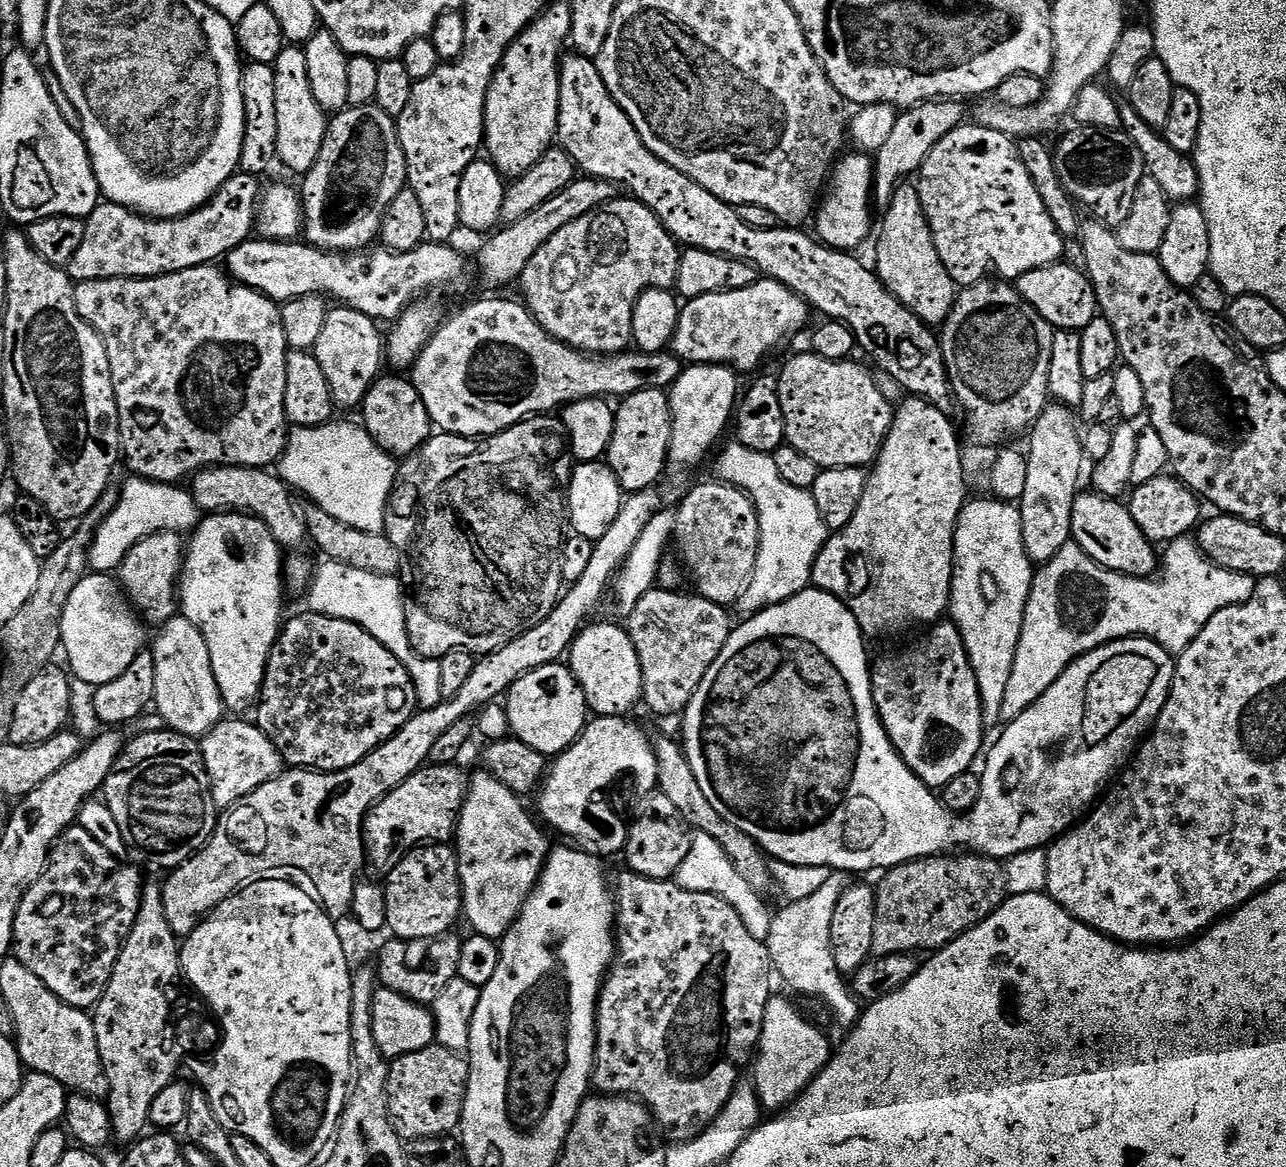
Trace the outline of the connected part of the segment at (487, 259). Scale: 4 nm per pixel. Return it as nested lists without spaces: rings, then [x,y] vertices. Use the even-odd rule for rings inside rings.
[[[577,178],[570,186],[566,186],[558,194],[554,194],[538,210],[523,216],[518,222],[501,227],[487,237],[488,240],[480,248],[480,272],[488,284],[512,284],[519,281],[526,270],[530,258],[534,256],[554,234],[570,222],[582,218],[586,214],[603,208],[610,200],[617,199],[617,185],[608,180]]]

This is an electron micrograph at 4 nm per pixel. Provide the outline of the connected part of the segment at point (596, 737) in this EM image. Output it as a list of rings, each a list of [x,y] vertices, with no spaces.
[[[596,716],[595,718],[589,719],[588,725],[584,728],[584,733],[582,733],[582,735],[580,735],[566,751],[561,752],[559,756],[551,761],[543,785],[538,792],[538,797],[540,796],[541,816],[539,816],[539,819],[543,821],[545,825],[548,823],[554,831],[561,832],[564,836],[569,836],[569,838],[572,839],[569,841],[571,841],[575,847],[590,853],[592,856],[609,858],[608,856],[614,855],[615,852],[616,855],[623,853],[624,843],[628,840],[628,829],[630,827],[628,815],[630,815],[631,812],[651,794],[651,792],[655,793],[660,783],[660,767],[658,766],[658,758],[656,757],[656,749],[653,741],[650,739],[650,736],[648,740],[647,734],[644,733],[638,725],[631,724],[630,721],[631,719],[622,716]]]

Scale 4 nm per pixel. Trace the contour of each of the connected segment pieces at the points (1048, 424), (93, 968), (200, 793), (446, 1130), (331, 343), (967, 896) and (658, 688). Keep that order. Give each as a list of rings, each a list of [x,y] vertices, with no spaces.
[[[1059,402],[1049,403],[1030,429],[1032,441],[1028,444],[1028,456],[1026,452],[1026,463],[1022,468],[1024,497],[1018,500],[1018,507],[1028,557],[1040,566],[1054,558],[1072,535],[1072,504],[1078,495],[1076,487],[1080,484],[1080,471],[1086,465],[1082,436],[1079,431],[1076,433],[1072,412],[1071,407]]]
[[[73,826],[56,841],[48,867],[40,879],[28,887],[16,910],[12,926],[15,959],[20,960],[30,974],[38,974],[38,978],[42,978],[48,989],[62,998],[62,1002],[75,1008],[95,1009],[110,982],[122,946],[138,918],[142,879],[138,869],[124,863],[128,862],[121,862],[102,850],[102,846],[98,846],[84,828]]]
[[[163,731],[144,732],[125,743],[124,751],[106,778],[102,799],[133,845],[136,843],[142,851],[156,856],[160,864],[179,866],[208,845],[208,840],[218,827],[218,809],[212,797],[212,783],[199,743],[193,737],[181,736],[179,732]]]
[[[433,1046],[400,1056],[388,1069],[388,1119],[404,1142],[455,1133],[464,1113],[467,1089],[468,1062],[463,1055]]]
[[[333,307],[324,319],[322,330],[316,339],[314,355],[326,382],[332,391],[332,399],[344,408],[359,409],[364,402],[364,395],[372,388],[377,376],[381,375],[380,360],[386,356],[386,340],[378,329],[377,321],[371,320],[353,308]]]
[[[941,854],[938,856],[925,856],[923,860],[911,860],[909,864],[899,864],[896,868],[889,868],[883,873],[880,880],[880,888],[875,889],[876,893],[876,921],[874,922],[874,942],[872,950],[876,956],[889,956],[899,952],[909,954],[920,954],[923,948],[927,950],[939,950],[945,944],[955,940],[964,932],[969,932],[976,924],[981,924],[989,914],[999,908],[1006,899],[1006,872],[1002,867],[1001,861],[993,860],[991,856],[982,856],[979,854]]]
[[[656,586],[627,613],[626,631],[638,650],[638,666],[642,666],[643,707],[648,707],[656,716],[679,717],[687,708],[690,698],[698,690],[706,670],[718,658],[718,654],[728,647],[734,620],[728,617],[729,609],[715,604],[695,594],[683,596],[683,591],[669,590]]]

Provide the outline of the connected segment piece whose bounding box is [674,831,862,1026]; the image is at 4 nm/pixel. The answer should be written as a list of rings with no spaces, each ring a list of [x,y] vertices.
[[[693,831],[687,845],[683,862],[675,875],[675,881],[680,888],[696,893],[714,893],[728,905],[734,907],[738,918],[744,920],[746,930],[754,934],[754,938],[766,941],[768,958],[775,975],[780,976],[796,992],[804,996],[814,996],[821,984],[826,984],[830,996],[830,1004],[836,1008],[832,1014],[840,1024],[855,1025],[862,1015],[862,1004],[853,996],[845,977],[834,966],[832,947],[830,946],[830,926],[834,906],[838,906],[838,898],[842,898],[850,883],[849,873],[833,871],[832,876],[822,883],[808,898],[792,903],[785,903],[784,909],[772,920],[768,928],[768,920],[764,916],[750,916],[744,909],[744,896],[750,893],[750,886],[742,876],[734,870],[725,851],[718,842],[709,835]]]

